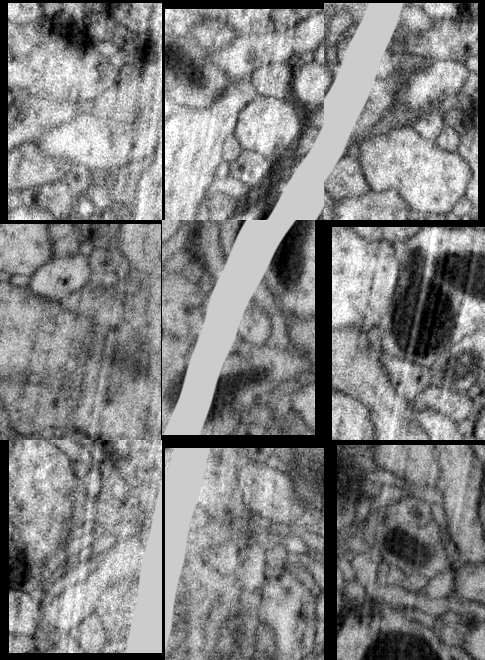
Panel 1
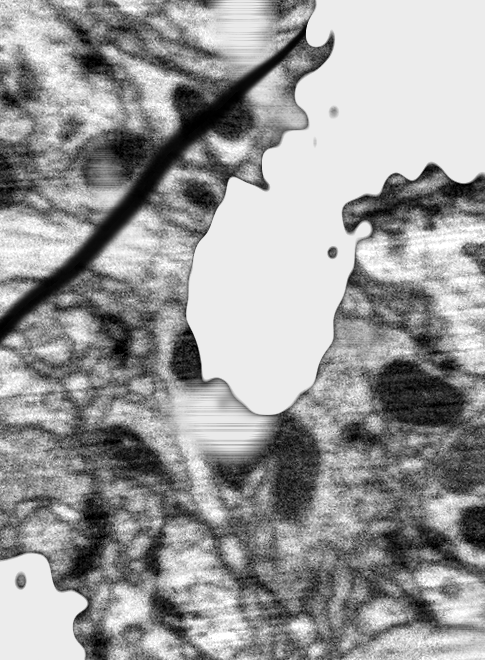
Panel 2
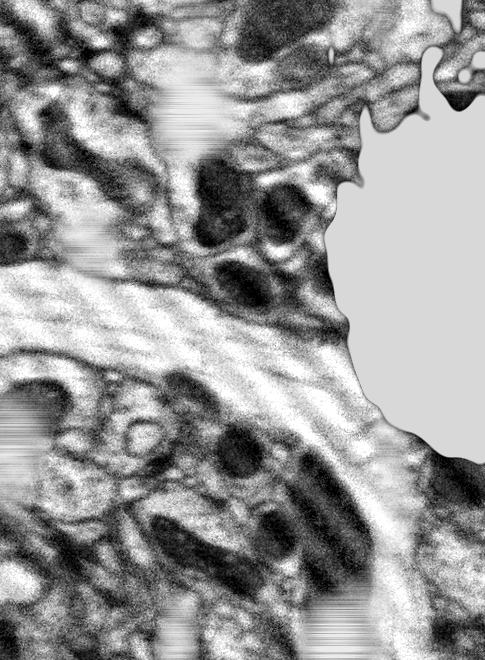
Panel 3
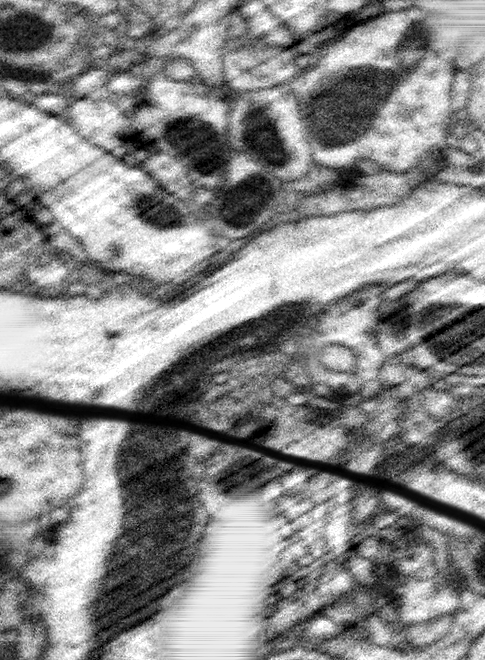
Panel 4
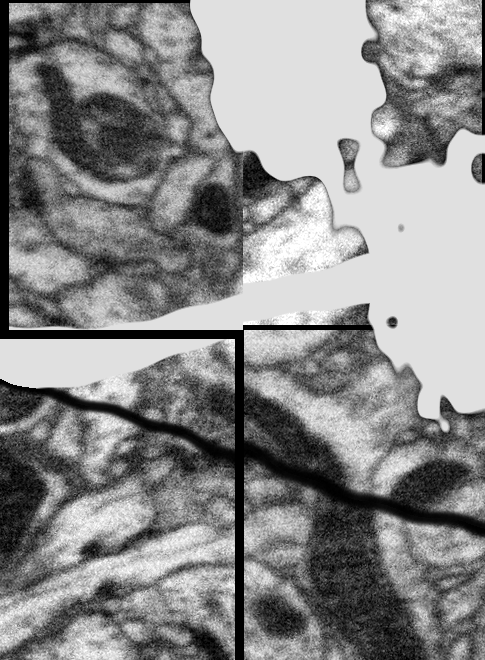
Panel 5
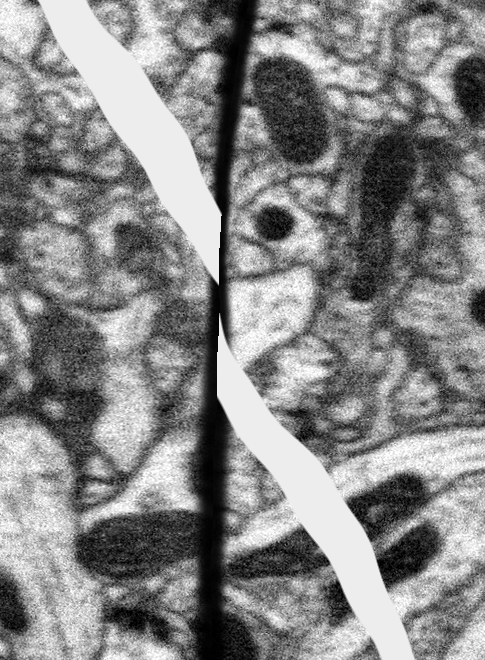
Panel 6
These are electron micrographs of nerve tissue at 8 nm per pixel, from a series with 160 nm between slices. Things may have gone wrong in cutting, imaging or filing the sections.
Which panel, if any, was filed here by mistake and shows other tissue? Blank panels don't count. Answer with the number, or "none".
1

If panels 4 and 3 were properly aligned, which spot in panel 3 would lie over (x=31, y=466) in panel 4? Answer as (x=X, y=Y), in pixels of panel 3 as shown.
(x=459, y=567)

